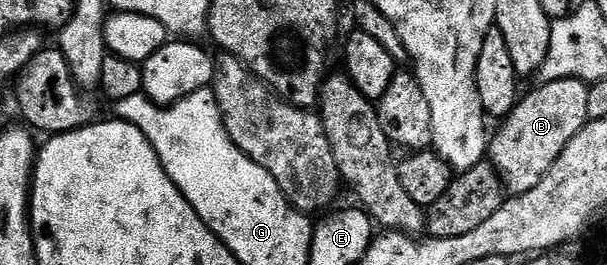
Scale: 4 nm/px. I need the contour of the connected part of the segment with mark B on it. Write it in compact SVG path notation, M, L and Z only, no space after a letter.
M560 79L537 87L521 97L508 117L499 123L500 131L497 134L495 131L488 143L487 157L500 173L505 191L512 196L538 188L554 160L562 156L562 148L566 148L590 121L586 112L590 105L589 83L581 79Z

